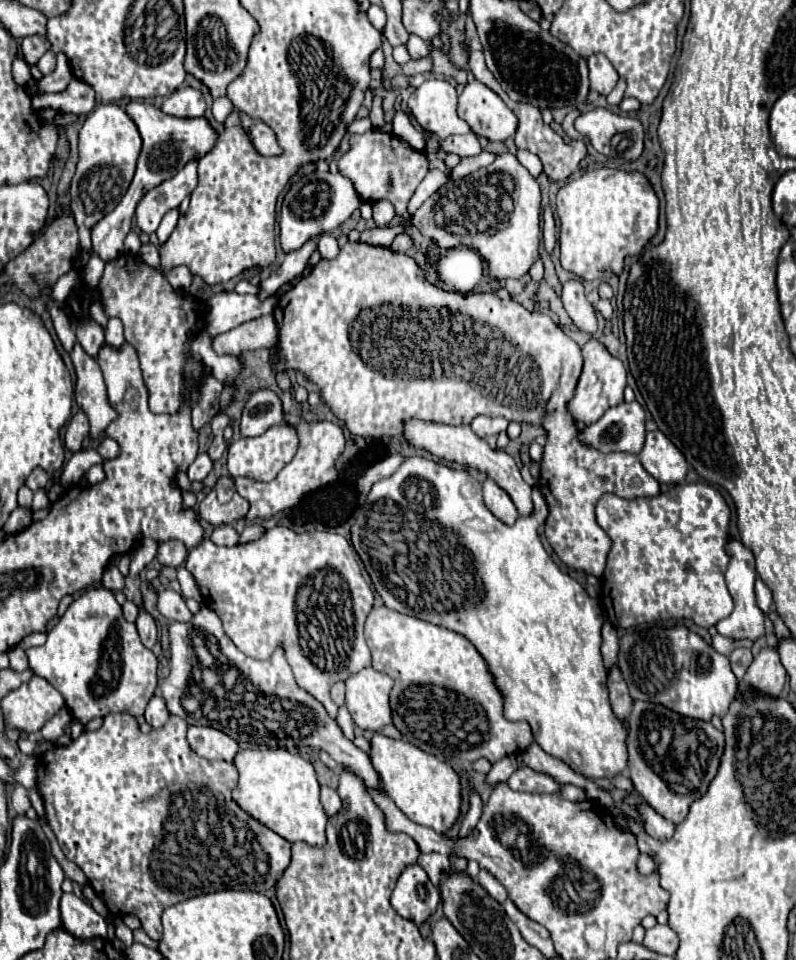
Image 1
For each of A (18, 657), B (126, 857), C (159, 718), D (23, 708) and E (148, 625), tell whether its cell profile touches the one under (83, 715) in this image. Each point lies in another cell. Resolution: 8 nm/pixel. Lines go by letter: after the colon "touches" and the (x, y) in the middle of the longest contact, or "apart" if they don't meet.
A: touches (26, 658)
B: touches (121, 712)
C: touches (148, 702)
D: touches (52, 686)
E: touches (139, 637)

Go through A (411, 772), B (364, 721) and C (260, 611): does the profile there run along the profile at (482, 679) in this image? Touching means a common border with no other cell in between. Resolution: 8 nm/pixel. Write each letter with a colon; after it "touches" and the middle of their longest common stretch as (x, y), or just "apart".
A: touches (419, 748)
B: touches (390, 689)
C: touches (365, 638)

